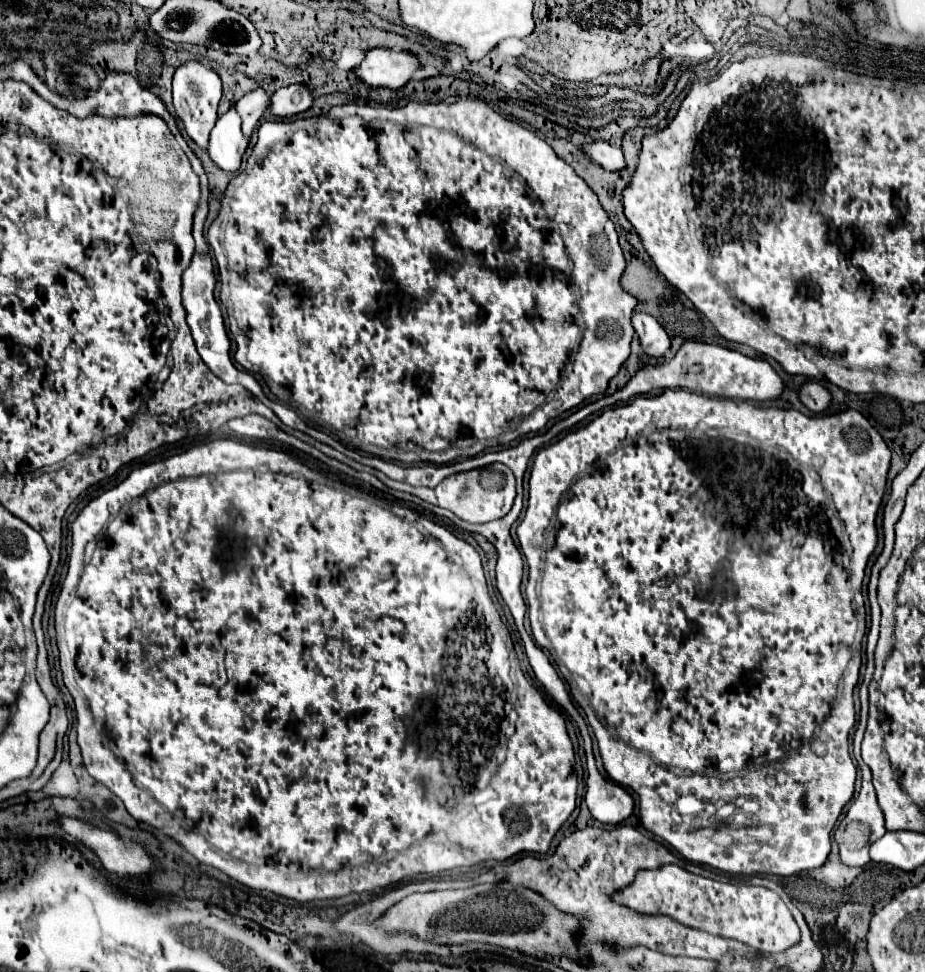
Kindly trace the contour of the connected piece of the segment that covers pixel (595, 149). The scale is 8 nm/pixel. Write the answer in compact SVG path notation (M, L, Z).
M595 141L593 145L587 145L585 151L589 151L591 159L597 161L605 171L621 171L625 169L625 157L619 147L613 147L605 141Z

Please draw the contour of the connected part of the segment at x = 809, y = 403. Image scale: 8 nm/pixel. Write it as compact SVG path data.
M807 381L807 383L803 383L801 389L799 389L799 399L801 399L801 403L803 403L809 411L813 411L813 413L825 411L825 409L829 407L829 403L831 403L829 391L827 391L823 385L819 385L817 381Z

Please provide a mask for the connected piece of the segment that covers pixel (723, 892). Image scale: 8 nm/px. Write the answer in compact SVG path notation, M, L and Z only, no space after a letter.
M679 865L639 871L635 881L619 891L615 901L641 913L665 913L681 923L687 923L687 927L731 937L759 951L785 951L801 939L801 931L793 915L775 891L755 885L729 885L713 881L701 875L693 875Z

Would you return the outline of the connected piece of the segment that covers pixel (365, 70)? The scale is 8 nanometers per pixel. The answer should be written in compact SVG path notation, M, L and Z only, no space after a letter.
M371 49L353 69L357 81L369 87L401 89L421 65L411 53L395 53L389 49Z

